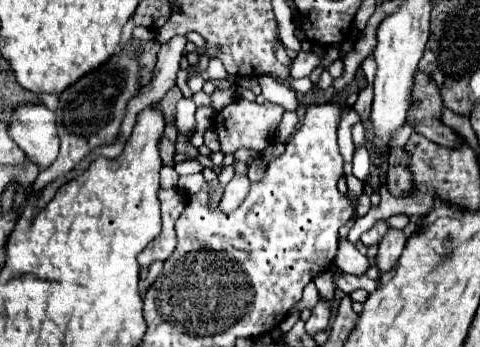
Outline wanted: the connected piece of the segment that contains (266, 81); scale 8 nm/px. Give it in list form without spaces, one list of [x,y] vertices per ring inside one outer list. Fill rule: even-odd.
[[[270,75],[258,77],[258,83],[261,87],[261,93],[264,98],[272,103],[281,104],[285,110],[297,110],[299,100],[297,92],[290,87],[276,82]],[[285,100],[285,102],[283,102]]]

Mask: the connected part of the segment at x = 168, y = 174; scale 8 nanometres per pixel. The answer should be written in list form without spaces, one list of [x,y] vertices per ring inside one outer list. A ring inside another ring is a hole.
[[[169,166],[161,168],[161,188],[163,190],[177,190],[177,172]]]

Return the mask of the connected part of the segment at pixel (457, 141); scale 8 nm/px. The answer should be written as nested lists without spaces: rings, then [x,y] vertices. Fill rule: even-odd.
[[[415,72],[413,106],[407,114],[407,122],[415,124],[415,130],[419,134],[423,134],[425,138],[429,138],[439,146],[445,148],[461,146],[461,138],[457,136],[457,132],[443,124],[441,112],[443,112],[443,98],[439,86],[425,72]]]

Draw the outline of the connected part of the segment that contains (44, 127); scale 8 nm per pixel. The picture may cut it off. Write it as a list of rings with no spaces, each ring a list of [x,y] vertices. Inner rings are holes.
[[[21,104],[15,110],[9,128],[11,138],[19,144],[19,148],[23,148],[29,162],[43,170],[57,160],[59,136],[55,128],[55,114],[47,106]]]

